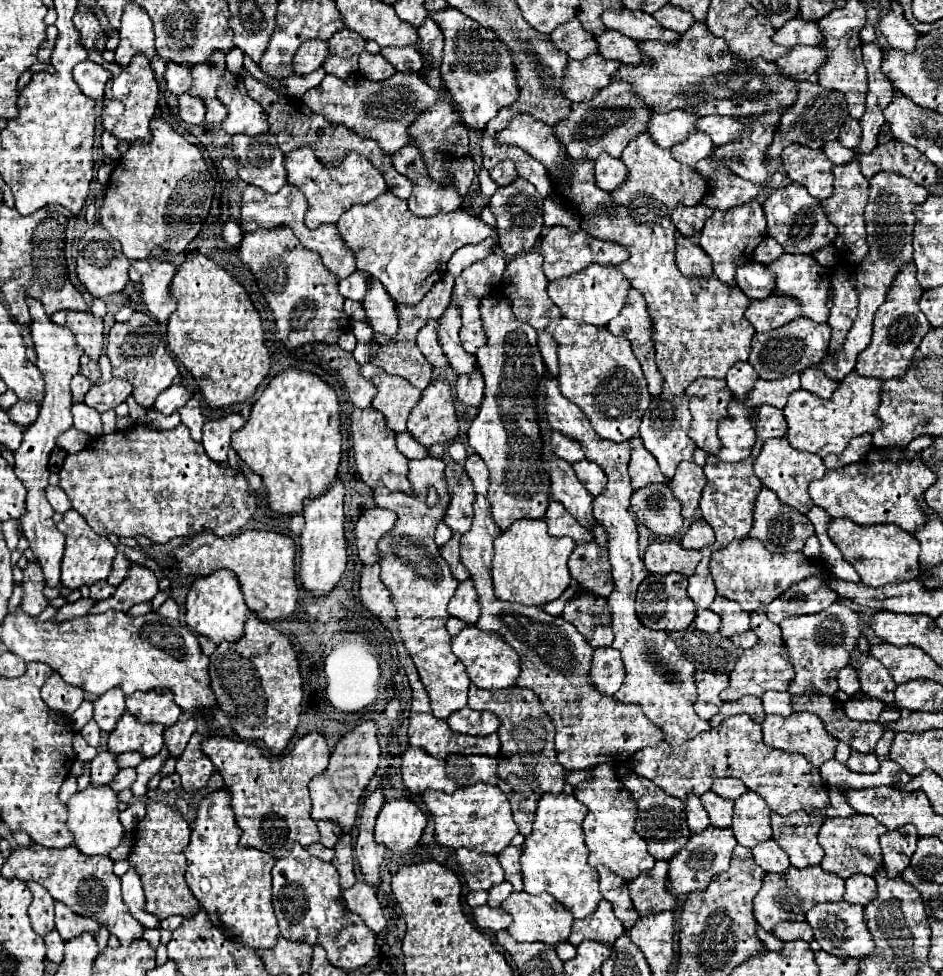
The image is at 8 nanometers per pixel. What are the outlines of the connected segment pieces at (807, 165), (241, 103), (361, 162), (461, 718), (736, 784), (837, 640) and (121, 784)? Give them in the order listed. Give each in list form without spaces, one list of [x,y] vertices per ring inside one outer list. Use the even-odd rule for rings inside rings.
[[[790,144],[784,148],[780,158],[784,172],[792,178],[792,182],[802,184],[814,198],[824,200],[832,194],[832,162],[824,156],[822,150]]]
[[[224,74],[224,82],[218,88],[220,102],[228,108],[228,116],[222,122],[222,128],[228,134],[266,134],[268,132],[268,114],[254,102],[244,90],[244,78],[236,74]]]
[[[302,146],[300,150],[292,150],[292,154],[286,156],[286,172],[288,172],[288,182],[298,186],[306,200],[308,200],[308,212],[304,224],[308,228],[318,228],[320,224],[336,224],[338,218],[354,204],[366,204],[378,198],[388,190],[388,184],[384,182],[384,176],[380,176],[380,170],[372,166],[362,154],[348,152],[348,158],[340,162],[338,166],[324,166],[316,158],[316,150]]]
[[[468,706],[462,710],[456,710],[456,714],[452,714],[446,722],[454,732],[472,734],[472,736],[488,736],[492,732],[497,732],[500,726],[500,720],[496,718],[496,714],[476,712]]]
[[[720,778],[720,780],[714,780],[712,792],[716,792],[716,794],[722,796],[722,798],[736,800],[736,798],[740,798],[744,792],[748,792],[748,788],[746,788],[744,782],[740,782],[738,778]]]
[[[838,600],[830,608],[818,614],[804,618],[786,618],[784,622],[780,622],[780,628],[782,628],[784,644],[790,652],[790,660],[796,670],[796,678],[792,680],[788,692],[796,696],[804,692],[808,686],[814,686],[818,694],[832,696],[838,690],[838,680],[836,680],[838,670],[848,666],[850,654],[860,636],[862,616]]]
[[[122,768],[122,770],[116,774],[116,778],[110,782],[110,786],[112,786],[116,792],[122,792],[122,790],[130,788],[130,786],[134,784],[134,780],[136,780],[136,770],[134,770],[134,768]]]

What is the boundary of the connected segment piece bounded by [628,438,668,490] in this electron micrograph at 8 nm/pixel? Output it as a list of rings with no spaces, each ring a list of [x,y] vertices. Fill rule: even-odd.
[[[632,438],[632,458],[628,464],[628,474],[632,480],[632,488],[644,488],[652,482],[668,482],[664,474],[660,474],[660,468],[656,466],[656,458],[648,450],[644,450],[640,438]]]

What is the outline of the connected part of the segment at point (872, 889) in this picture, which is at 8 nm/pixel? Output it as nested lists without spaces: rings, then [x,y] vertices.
[[[856,874],[846,880],[846,902],[866,906],[868,902],[872,902],[872,898],[876,898],[876,880],[872,876]]]

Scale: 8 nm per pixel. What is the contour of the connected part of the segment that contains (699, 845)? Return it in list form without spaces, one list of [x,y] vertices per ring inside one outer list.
[[[708,826],[704,832],[700,834],[692,834],[688,844],[670,860],[670,870],[668,870],[668,876],[670,876],[670,886],[672,886],[672,894],[680,896],[680,894],[690,894],[694,890],[704,890],[708,886],[708,882],[718,874],[718,872],[724,872],[728,870],[730,866],[730,856],[732,856],[732,850],[736,846],[736,838],[732,834],[732,828],[714,828],[714,826]]]

